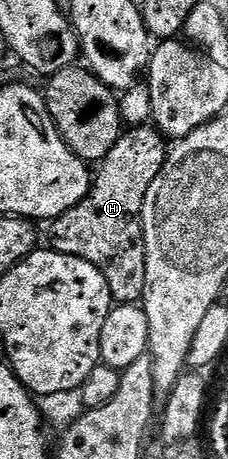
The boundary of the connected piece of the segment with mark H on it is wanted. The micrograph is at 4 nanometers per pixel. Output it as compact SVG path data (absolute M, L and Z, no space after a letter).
M127 127L107 156L97 165L92 176L89 194L76 206L72 206L72 210L68 210L64 215L58 216L52 221L53 251L92 262L92 266L96 266L96 270L100 270L100 274L104 274L104 282L108 282L110 298L115 305L138 304L144 294L146 251L144 250L144 230L142 229L142 207L144 198L148 194L148 186L152 186L152 182L156 182L156 174L160 174L168 151L166 137L158 131L157 127L149 127Z

